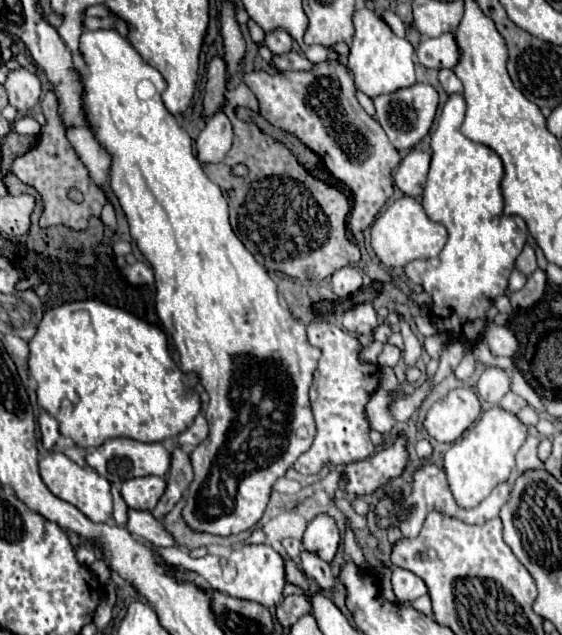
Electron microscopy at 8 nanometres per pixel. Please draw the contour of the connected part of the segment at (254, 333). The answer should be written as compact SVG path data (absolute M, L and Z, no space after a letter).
M84 30L82 36L80 36L78 52L80 52L80 60L84 62L78 72L80 72L80 80L84 84L82 106L84 106L84 112L86 112L86 120L88 120L88 126L94 130L96 140L102 144L102 148L112 158L108 180L110 180L112 192L116 194L116 198L118 198L118 202L120 202L120 206L126 214L126 220L128 220L128 226L130 226L130 236L136 242L138 250L146 256L146 260L154 268L158 318L160 318L164 330L172 336L176 350L180 352L180 368L184 372L192 372L192 370L198 372L200 382L210 396L208 410L206 410L206 420L208 420L208 426L210 426L210 434L190 454L192 466L194 466L194 480L188 486L188 490L184 492L184 498L186 498L186 506L184 506L184 512L182 512L184 520L188 522L188 526L192 530L210 532L210 534L218 534L218 536L230 536L230 534L250 530L264 514L264 508L266 508L268 498L270 498L270 486L296 462L296 458L302 452L306 452L310 448L312 438L316 434L312 408L310 408L310 400L308 400L308 390L310 390L310 384L312 384L312 374L314 374L314 370L318 366L318 360L320 360L320 350L308 342L306 324L302 320L294 318L294 314L288 308L284 308L284 304L280 302L276 284L268 276L266 268L256 262L256 258L246 250L246 246L234 234L234 230L228 222L228 204L226 204L224 194L220 192L220 188L214 182L208 180L208 176L204 174L196 156L192 154L192 140L190 140L188 132L166 110L166 106L160 98L160 94L166 90L166 82L164 82L162 74L156 68L148 66L140 58L140 54L134 50L134 46L126 38L122 38L116 30L94 30L94 32Z

